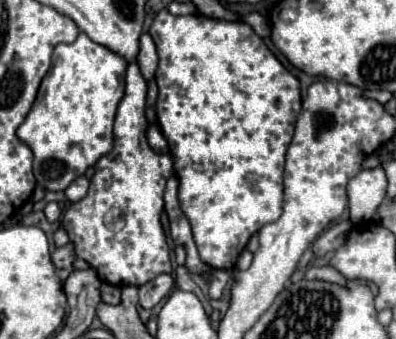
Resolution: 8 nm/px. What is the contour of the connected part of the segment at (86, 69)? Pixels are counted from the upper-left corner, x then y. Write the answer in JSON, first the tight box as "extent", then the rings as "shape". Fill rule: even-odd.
{"extent":[18,33,128,191],"shape":[[[80,33],[74,43],[54,47],[52,67],[44,77],[36,103],[18,129],[18,137],[34,153],[34,177],[46,191],[64,191],[114,145],[114,117],[124,95],[128,61]]]}

